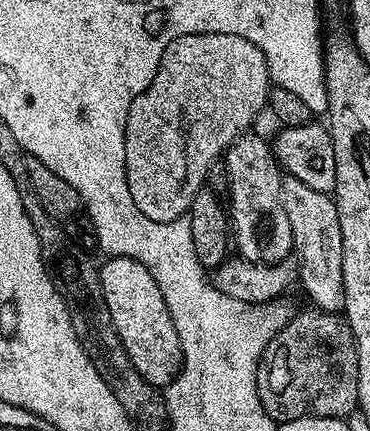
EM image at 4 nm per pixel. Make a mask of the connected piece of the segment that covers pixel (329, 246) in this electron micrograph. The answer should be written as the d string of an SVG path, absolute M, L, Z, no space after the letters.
M289 175L282 178L284 212L292 223L294 247L298 259L296 273L302 276L302 289L310 296L310 305L327 313L338 313L344 305L344 239L340 235L340 219L336 215L336 203L329 193L312 191L308 183Z

